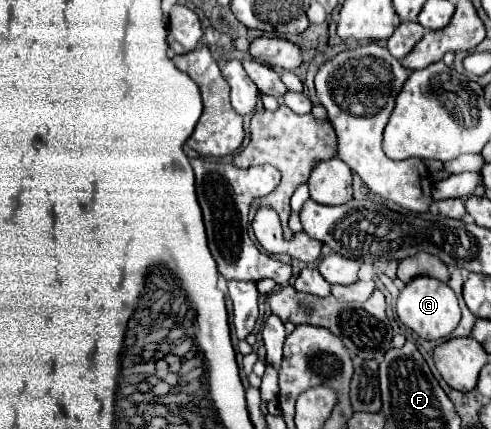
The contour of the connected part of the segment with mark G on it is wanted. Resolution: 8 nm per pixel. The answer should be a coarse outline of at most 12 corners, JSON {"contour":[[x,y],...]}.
{"contour":[[417,277],[397,315],[423,339],[445,339],[461,321],[447,283]]}

